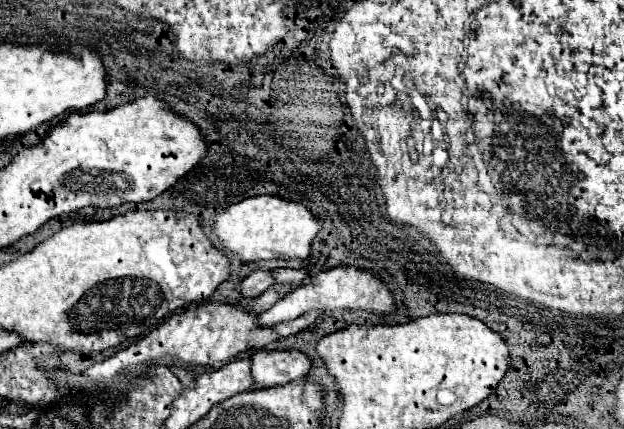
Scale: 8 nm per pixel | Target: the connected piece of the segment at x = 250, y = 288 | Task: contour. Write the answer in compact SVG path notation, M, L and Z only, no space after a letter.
M253 272L251 276L247 276L243 280L243 284L241 284L241 296L243 298L261 296L271 284L273 284L271 272Z

